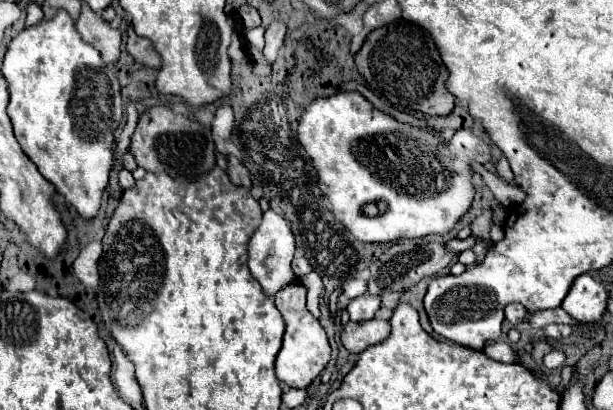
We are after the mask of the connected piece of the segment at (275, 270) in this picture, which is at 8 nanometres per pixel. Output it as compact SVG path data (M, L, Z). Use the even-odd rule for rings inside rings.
M272 208L264 212L264 218L260 222L260 226L256 228L252 240L250 240L250 246L248 246L248 254L250 254L250 260L248 260L248 268L252 272L252 276L260 282L262 290L274 298L274 294L296 282L298 278L294 276L292 268L290 268L290 262L294 258L294 250L296 250L296 240L294 240L294 234L292 234L292 228L288 226L288 222L278 214L274 212Z

